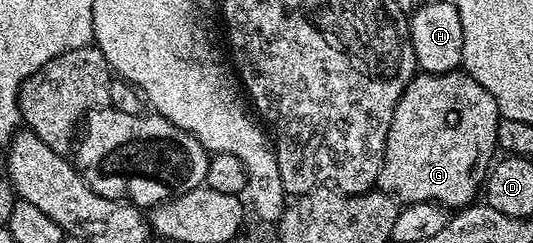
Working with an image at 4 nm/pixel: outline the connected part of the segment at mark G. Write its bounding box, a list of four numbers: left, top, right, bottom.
[376,69,498,209]

